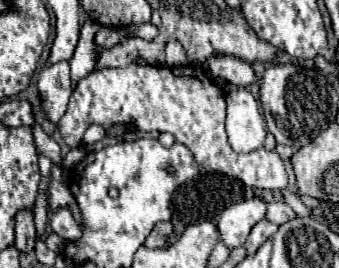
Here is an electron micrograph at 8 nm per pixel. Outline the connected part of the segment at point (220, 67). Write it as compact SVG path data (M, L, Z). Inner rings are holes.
M210 57L204 63L204 69L212 75L212 77L224 77L226 81L234 83L234 85L252 85L256 83L256 73L252 69L252 65L244 59L238 57Z

